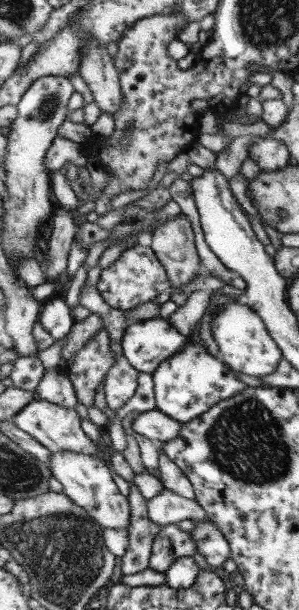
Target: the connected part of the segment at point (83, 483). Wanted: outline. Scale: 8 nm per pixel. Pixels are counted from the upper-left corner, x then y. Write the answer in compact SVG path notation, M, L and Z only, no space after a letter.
M56 451L52 453L50 468L53 476L63 485L66 493L78 506L88 511L105 529L119 530L131 526L132 508L128 496L120 494L116 486L115 471L97 455L78 451Z

